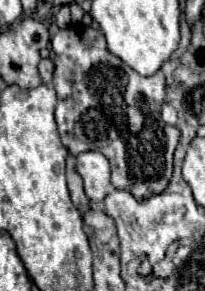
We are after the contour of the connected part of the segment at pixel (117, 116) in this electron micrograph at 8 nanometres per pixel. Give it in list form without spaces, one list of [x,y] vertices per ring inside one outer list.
[[[81,23],[57,31],[51,39],[51,47],[55,53],[55,121],[69,153],[103,153],[111,163],[113,187],[131,193],[137,201],[163,193],[173,175],[175,153],[165,151],[171,149],[167,147],[171,141],[159,113],[165,101],[163,73],[157,71],[151,77],[137,75],[129,65],[109,53],[99,29]]]

